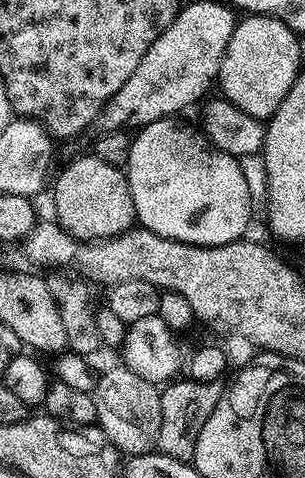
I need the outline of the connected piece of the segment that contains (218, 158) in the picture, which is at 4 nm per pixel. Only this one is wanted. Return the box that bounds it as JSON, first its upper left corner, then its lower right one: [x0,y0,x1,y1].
[125,117,253,247]

